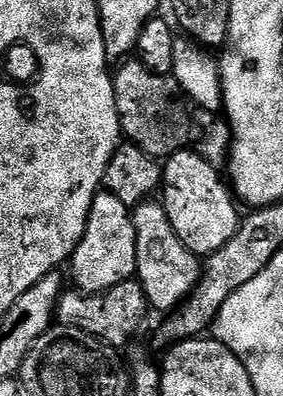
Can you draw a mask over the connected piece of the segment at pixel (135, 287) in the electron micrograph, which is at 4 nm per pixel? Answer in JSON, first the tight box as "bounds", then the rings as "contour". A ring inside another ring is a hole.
{"bounds":[55,279,150,346],"contour":[[[134,279],[124,281],[111,287],[106,293],[92,295],[80,291],[62,292],[57,301],[55,321],[58,325],[75,327],[75,331],[83,331],[87,335],[104,341],[106,346],[130,344],[129,336],[145,321],[145,312],[150,312],[149,300],[145,297],[143,287]]]}

